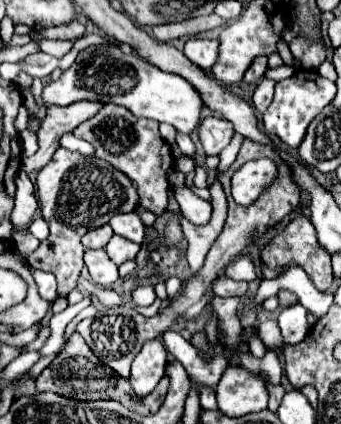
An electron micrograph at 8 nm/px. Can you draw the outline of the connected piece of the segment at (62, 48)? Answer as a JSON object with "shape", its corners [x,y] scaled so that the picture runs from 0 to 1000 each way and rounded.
{"shape":[[[235,85],[214,94],[117,94],[114,108],[123,123],[135,123],[138,127],[150,127],[170,139],[179,139],[188,130],[194,130],[208,113],[214,111],[217,101],[238,92],[243,85]]]}

